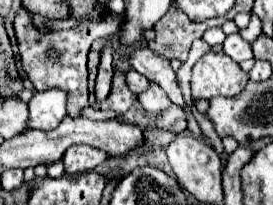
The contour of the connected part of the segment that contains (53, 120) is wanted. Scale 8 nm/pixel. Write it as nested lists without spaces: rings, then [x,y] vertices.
[[[63,90],[35,92],[29,100],[29,128],[53,130],[67,116],[67,94]]]

